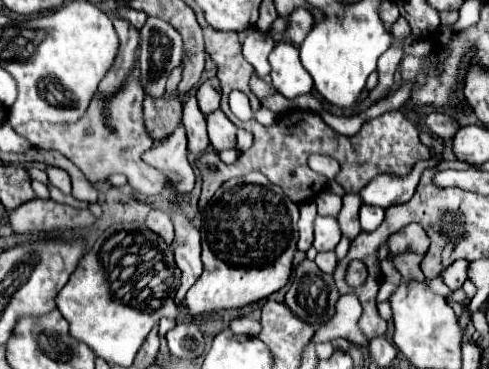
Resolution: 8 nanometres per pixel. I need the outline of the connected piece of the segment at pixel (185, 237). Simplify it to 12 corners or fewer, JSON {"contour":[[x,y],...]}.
{"contour":[[172,211],[172,241],[182,285],[176,299],[202,275],[200,229],[182,211]]}

